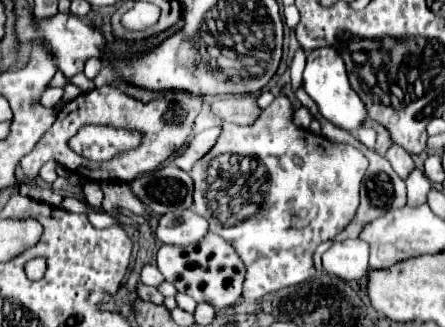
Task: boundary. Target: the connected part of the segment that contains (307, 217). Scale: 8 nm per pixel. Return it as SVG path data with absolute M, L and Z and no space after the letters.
M278 96L260 114L260 118L254 124L248 124L248 126L222 124L222 134L218 136L216 144L190 170L190 176L194 180L194 212L198 212L200 216L204 216L208 220L208 224L210 224L210 232L214 232L214 234L222 236L226 242L230 242L234 246L234 250L238 252L238 256L242 258L242 262L244 262L244 268L246 268L244 292L242 292L242 298L244 300L260 300L262 296L266 296L270 292L276 292L280 288L294 286L294 284L300 284L300 282L308 280L314 274L312 254L314 254L316 246L320 242L324 242L324 240L334 238L338 232L342 232L350 224L350 220L354 218L354 212L358 208L358 188L360 188L360 180L362 180L362 176L366 172L366 166L368 166L368 160L364 158L364 154L358 152L356 148L348 146L348 144L336 144L336 142L326 140L324 136L312 134L306 128L298 128L292 122L292 112L294 112L292 102L286 96Z

